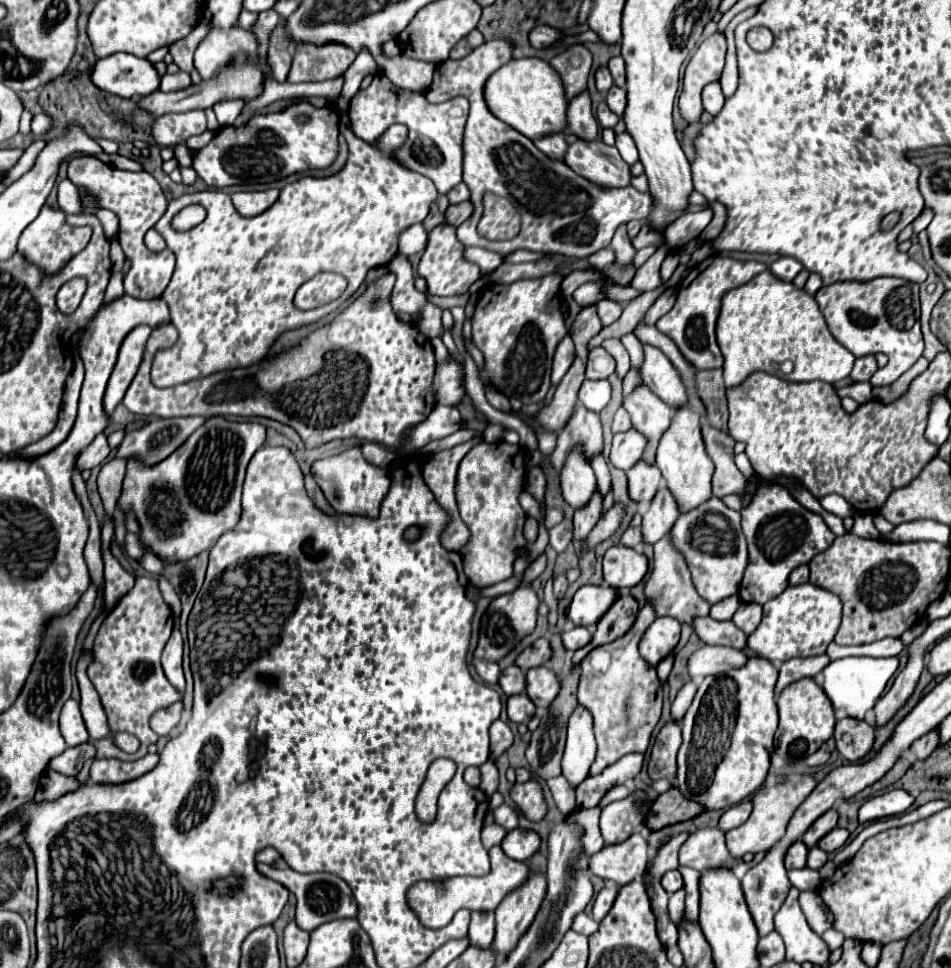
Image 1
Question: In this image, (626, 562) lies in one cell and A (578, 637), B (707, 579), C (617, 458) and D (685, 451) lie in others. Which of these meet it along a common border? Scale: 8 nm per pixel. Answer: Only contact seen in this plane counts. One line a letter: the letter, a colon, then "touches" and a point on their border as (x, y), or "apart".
A: apart
B: apart
C: apart
D: apart

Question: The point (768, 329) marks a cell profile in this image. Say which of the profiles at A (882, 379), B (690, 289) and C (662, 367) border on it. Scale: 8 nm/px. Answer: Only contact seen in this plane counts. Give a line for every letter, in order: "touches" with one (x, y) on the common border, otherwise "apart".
A: touches (830, 331)
B: touches (719, 310)
C: apart

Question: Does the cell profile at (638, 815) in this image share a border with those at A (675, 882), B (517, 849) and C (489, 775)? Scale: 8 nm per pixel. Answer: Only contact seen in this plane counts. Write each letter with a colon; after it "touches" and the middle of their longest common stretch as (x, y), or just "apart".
A: apart
B: apart
C: apart

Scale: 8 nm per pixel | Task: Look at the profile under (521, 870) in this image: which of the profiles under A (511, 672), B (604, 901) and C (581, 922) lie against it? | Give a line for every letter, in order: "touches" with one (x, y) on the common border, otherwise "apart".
A: apart
B: apart
C: apart

